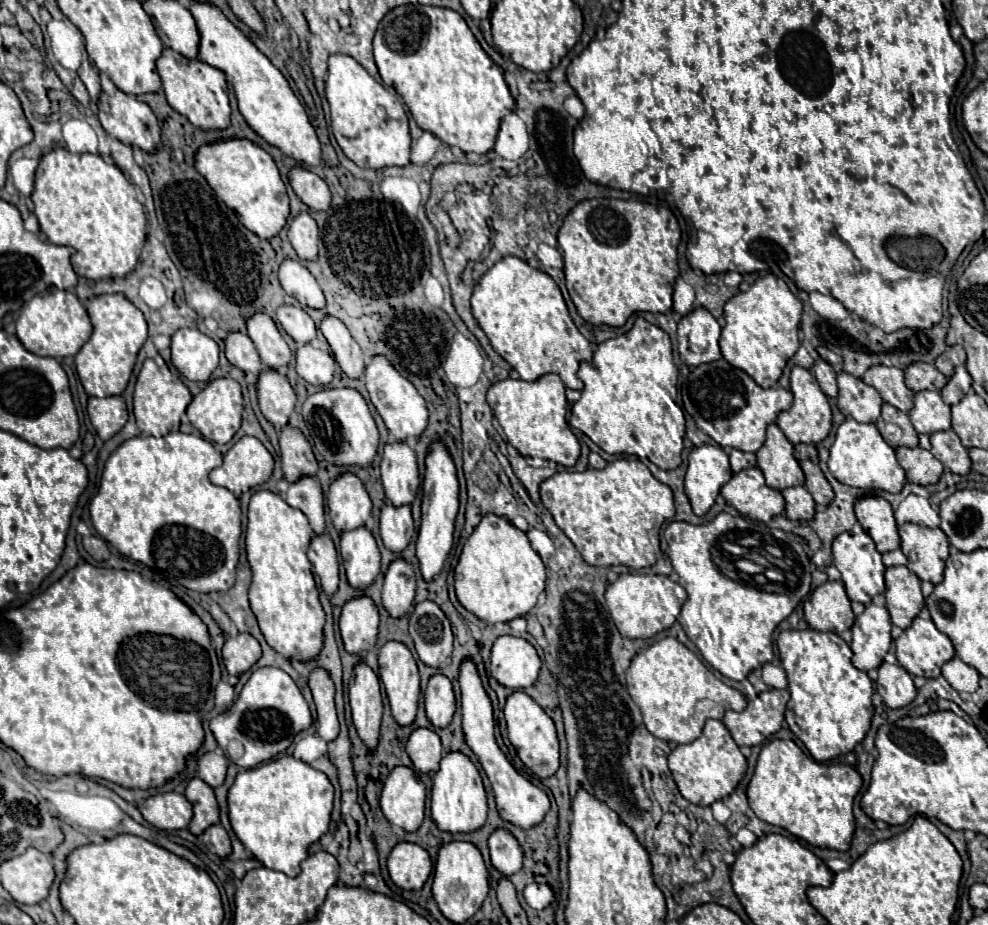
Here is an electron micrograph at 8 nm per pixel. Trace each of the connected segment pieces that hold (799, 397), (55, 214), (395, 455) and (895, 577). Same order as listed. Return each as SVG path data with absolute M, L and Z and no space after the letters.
M794 366L792 374L790 374L790 390L794 394L794 404L790 410L782 412L776 420L778 428L786 434L786 438L792 444L818 444L820 440L824 440L830 432L832 426L832 412L830 412L830 404L826 394L820 390L820 386L816 384L816 378L812 376L810 370Z
M54 148L40 158L32 202L40 230L46 234L48 242L72 246L76 250L72 256L72 266L78 276L88 280L102 280L126 276L136 268L140 250L146 242L146 214L144 206L136 200L134 186L124 178L118 166L106 164L98 154L70 154L66 148Z
M404 442L386 444L380 472L386 502L392 506L410 506L420 486L414 450Z
M906 566L886 568L886 608L890 612L892 624L908 628L918 616L924 598L920 592L920 580Z

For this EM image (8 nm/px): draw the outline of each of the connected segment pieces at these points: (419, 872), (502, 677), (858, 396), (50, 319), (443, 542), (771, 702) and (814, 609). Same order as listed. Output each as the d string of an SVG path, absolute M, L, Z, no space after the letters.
M396 844L388 856L388 874L402 890L420 890L432 872L432 860L418 844Z
M500 636L490 654L492 678L510 688L524 690L532 686L540 672L540 658L532 644L514 636Z
M840 372L838 374L838 408L844 416L856 422L876 422L882 408L880 394L864 384L860 378Z
M58 288L44 290L28 300L16 320L16 336L24 344L24 348L28 348L28 352L36 352L36 356L52 356L56 360L74 356L88 342L90 334L92 322L78 302L76 294Z
M442 442L430 446L430 454L426 456L426 478L422 484L424 498L422 498L422 524L416 542L416 556L420 562L420 574L426 582L432 582L444 568L444 562L452 548L452 532L454 532L454 518L458 512L458 478L456 466Z
M766 690L762 694L758 694L756 700L748 702L746 710L744 712L734 712L734 710L728 710L722 718L724 726L730 730L734 742L738 746L756 746L756 744L762 744L768 736L776 734L784 722L784 710L786 710L786 702L788 702L790 694L786 690Z
M830 580L820 584L804 602L804 618L818 632L842 634L852 628L854 614L844 584Z

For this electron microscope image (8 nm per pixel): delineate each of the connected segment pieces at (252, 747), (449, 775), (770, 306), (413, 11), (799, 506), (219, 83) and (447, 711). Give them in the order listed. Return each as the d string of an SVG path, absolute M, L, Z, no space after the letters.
M266 666L252 672L238 700L226 712L210 720L210 730L230 762L242 768L254 768L284 752L292 744L294 736L310 724L310 708L294 680L284 670Z
M448 752L440 760L440 770L432 776L432 806L430 806L430 816L434 824L442 832L450 834L466 834L466 832L476 832L478 828L484 826L486 822L486 790L482 786L482 778L478 768L472 764L468 756L462 752Z
M766 274L758 278L746 292L738 292L732 296L724 306L724 320L726 326L722 328L720 336L720 350L722 356L734 366L750 374L758 386L770 388L778 382L786 362L796 354L800 340L798 340L798 328L800 328L800 316L802 316L802 302L790 292L786 282L774 274Z
M398 6L384 16L374 36L374 58L386 86L392 86L406 102L416 124L438 136L448 146L458 146L462 152L486 154L494 148L500 120L514 110L514 98L504 82L502 70L482 50L464 18L438 6Z
M804 486L784 488L782 496L786 500L786 518L790 520L812 520L814 518L814 500Z
M166 48L158 60L158 72L164 84L164 94L168 104L182 116L190 120L192 126L200 130L224 130L230 126L230 104L228 104L228 84L224 72L204 64L202 60L188 60L178 52Z
M434 674L430 678L424 694L424 704L426 716L434 728L446 728L452 722L452 716L456 712L456 698L452 684L446 676Z

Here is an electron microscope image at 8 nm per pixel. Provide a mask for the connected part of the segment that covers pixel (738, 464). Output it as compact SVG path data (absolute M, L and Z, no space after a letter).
M728 450L730 456L730 468L732 472L740 472L744 468L754 468L756 466L756 456L742 452L742 450Z

